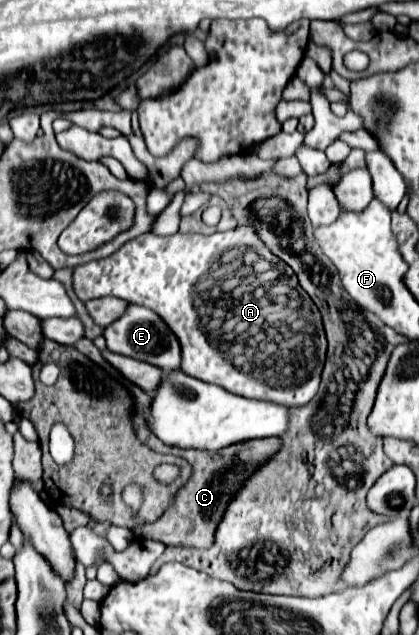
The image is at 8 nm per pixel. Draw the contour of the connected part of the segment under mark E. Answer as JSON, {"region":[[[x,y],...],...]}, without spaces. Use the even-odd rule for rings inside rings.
{"region":[[[135,304],[129,306],[127,312],[117,322],[105,328],[103,336],[107,340],[107,350],[115,354],[123,354],[123,356],[129,356],[141,362],[149,362],[169,372],[179,370],[181,366],[181,346],[179,346],[177,336],[171,332],[171,328],[167,328],[165,320],[157,312],[145,306],[135,306]]]}

